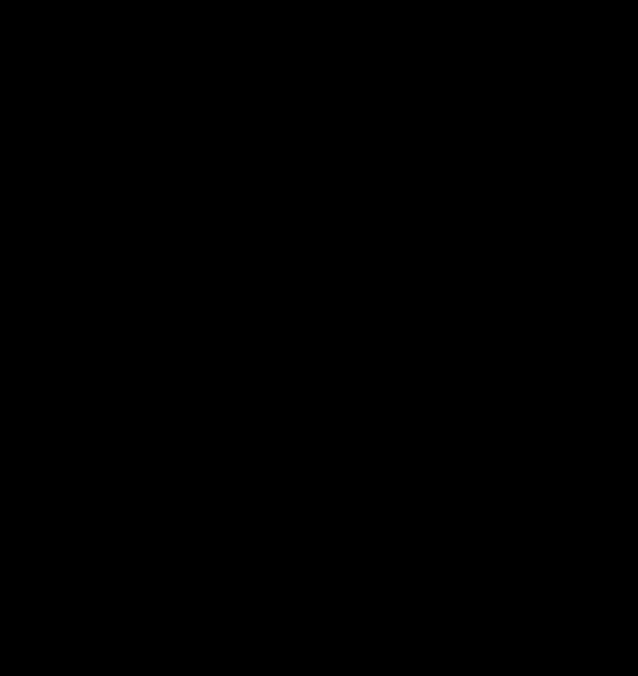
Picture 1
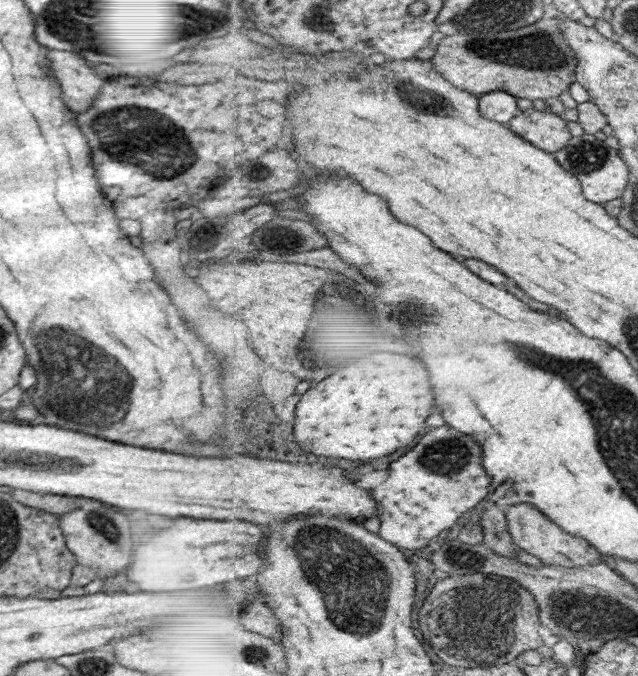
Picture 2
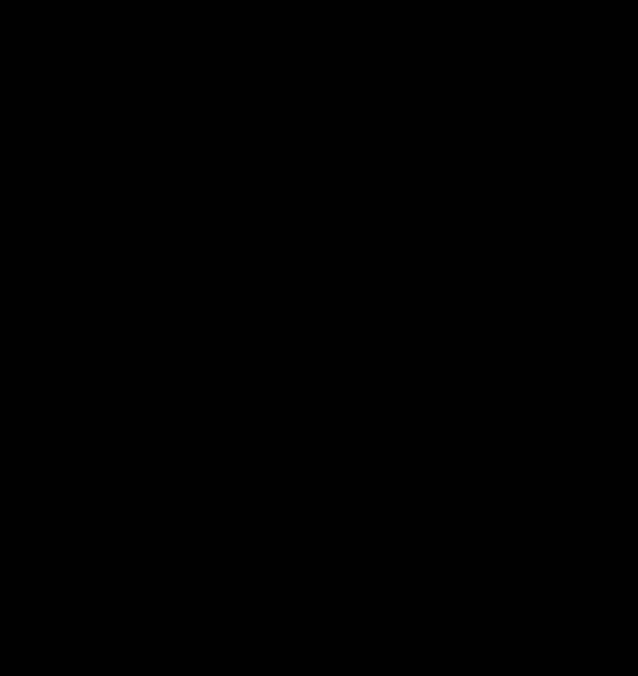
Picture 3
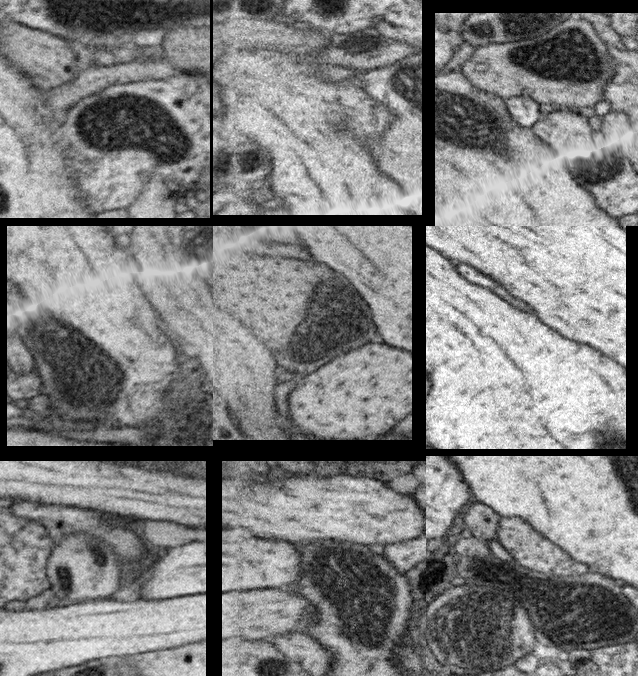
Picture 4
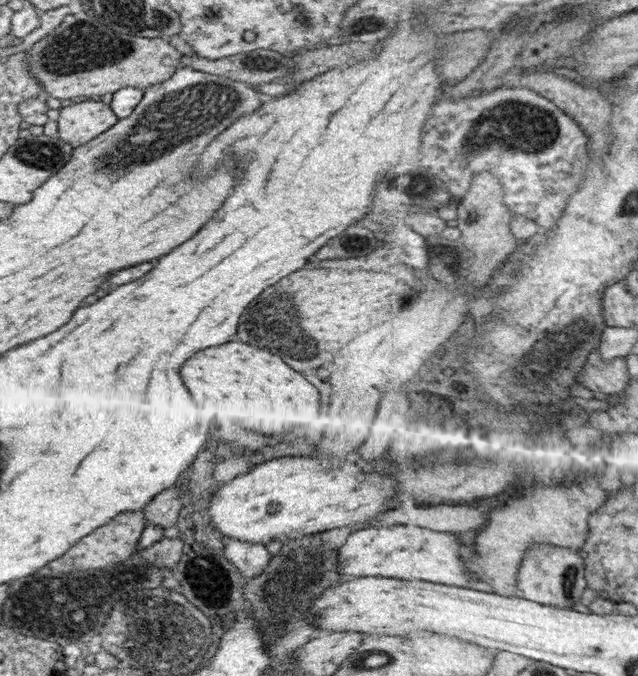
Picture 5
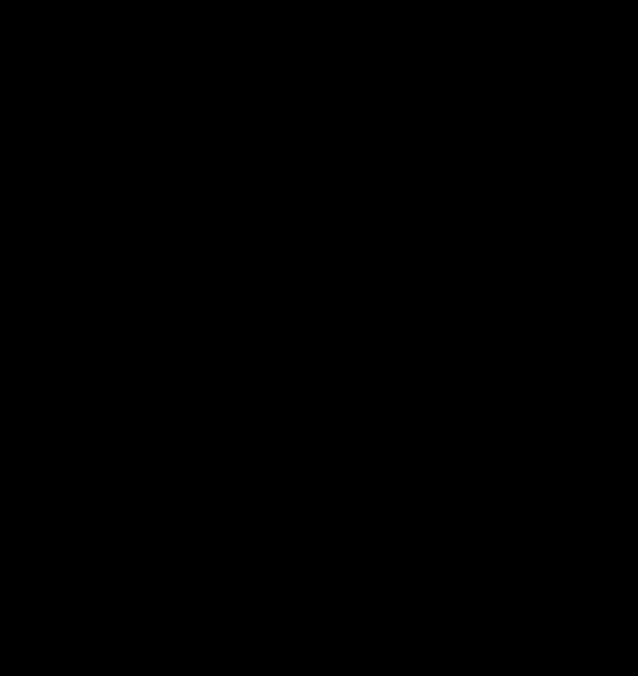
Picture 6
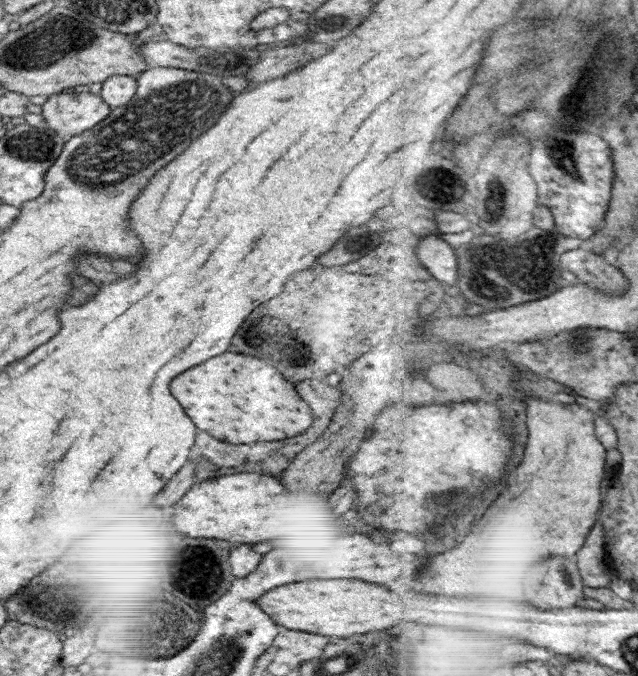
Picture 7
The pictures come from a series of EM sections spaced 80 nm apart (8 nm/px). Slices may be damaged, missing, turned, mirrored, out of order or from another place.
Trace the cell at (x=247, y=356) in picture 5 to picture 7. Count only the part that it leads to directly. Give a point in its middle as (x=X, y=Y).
(x=241, y=400)

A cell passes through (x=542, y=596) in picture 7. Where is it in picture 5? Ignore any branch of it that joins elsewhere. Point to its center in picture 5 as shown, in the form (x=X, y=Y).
(x=555, y=577)

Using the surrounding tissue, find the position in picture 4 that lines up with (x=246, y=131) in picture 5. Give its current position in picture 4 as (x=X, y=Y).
(x=388, y=115)

